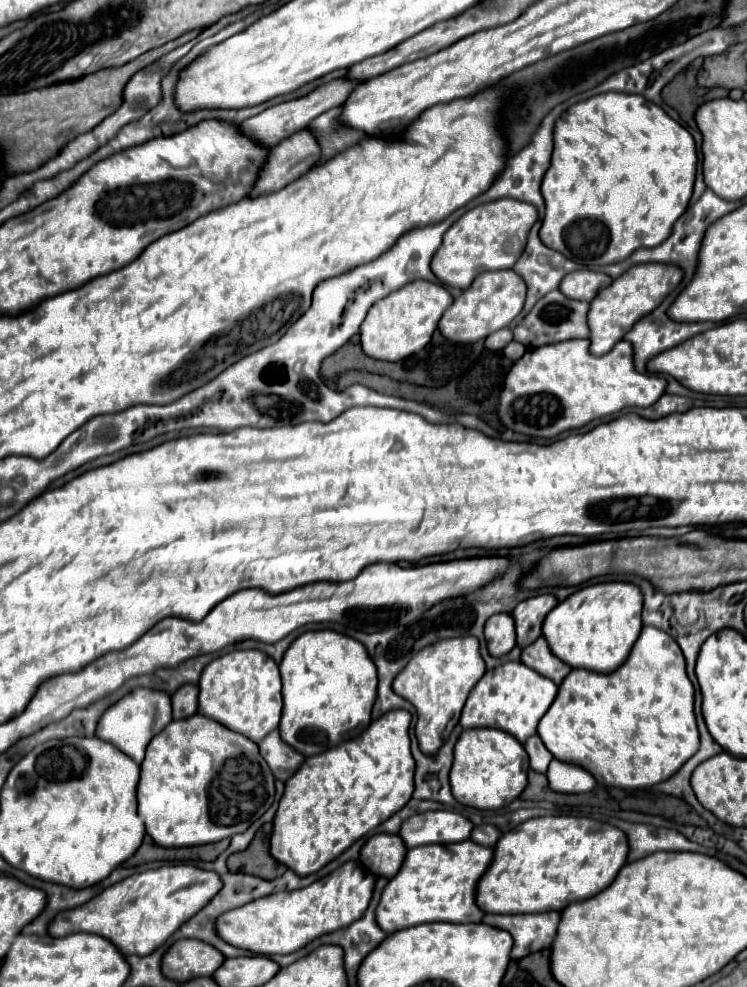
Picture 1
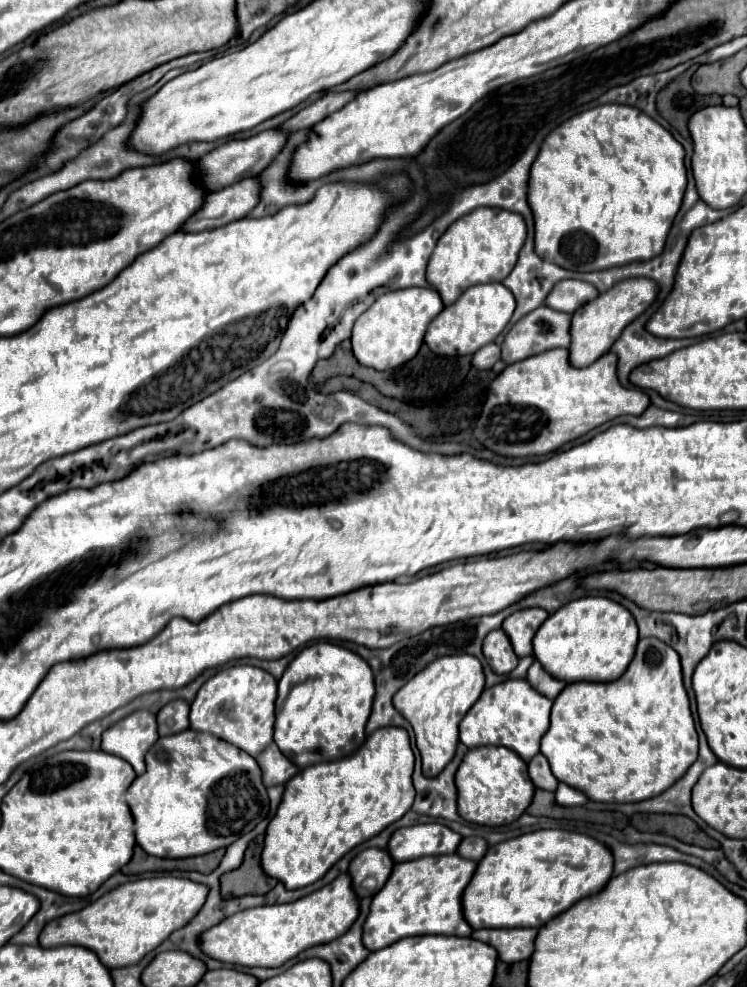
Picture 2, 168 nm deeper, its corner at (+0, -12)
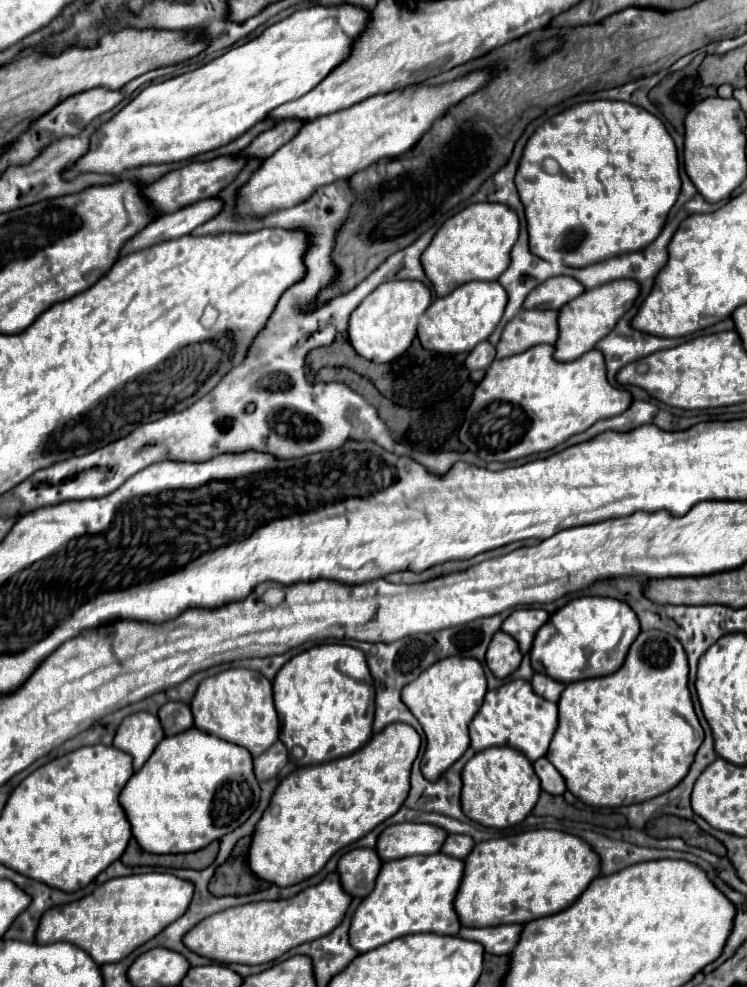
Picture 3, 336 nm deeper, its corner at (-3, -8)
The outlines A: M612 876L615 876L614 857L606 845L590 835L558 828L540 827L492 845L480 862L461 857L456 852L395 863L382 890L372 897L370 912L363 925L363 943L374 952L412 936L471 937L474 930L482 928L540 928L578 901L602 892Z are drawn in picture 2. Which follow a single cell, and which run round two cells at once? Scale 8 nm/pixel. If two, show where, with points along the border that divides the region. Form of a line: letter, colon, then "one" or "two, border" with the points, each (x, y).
A: two, border (478, 862), (473, 875), (461, 894), (463, 917), (475, 929)

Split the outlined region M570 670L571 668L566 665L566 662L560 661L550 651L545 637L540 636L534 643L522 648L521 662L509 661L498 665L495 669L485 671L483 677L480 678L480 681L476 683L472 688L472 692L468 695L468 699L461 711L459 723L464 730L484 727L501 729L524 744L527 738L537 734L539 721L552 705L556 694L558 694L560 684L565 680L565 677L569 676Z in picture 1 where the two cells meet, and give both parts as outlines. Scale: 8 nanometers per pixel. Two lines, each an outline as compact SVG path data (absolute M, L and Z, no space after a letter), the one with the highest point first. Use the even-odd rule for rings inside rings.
M540 636L534 643L522 648L521 662L547 679L551 679L556 686L560 686L565 677L569 676L571 668L566 662L555 657L544 636Z
M509 661L485 671L468 695L459 723L464 730L484 727L501 729L524 744L527 738L537 734L539 721L552 705L558 689L559 686L551 679L535 673L522 662Z

